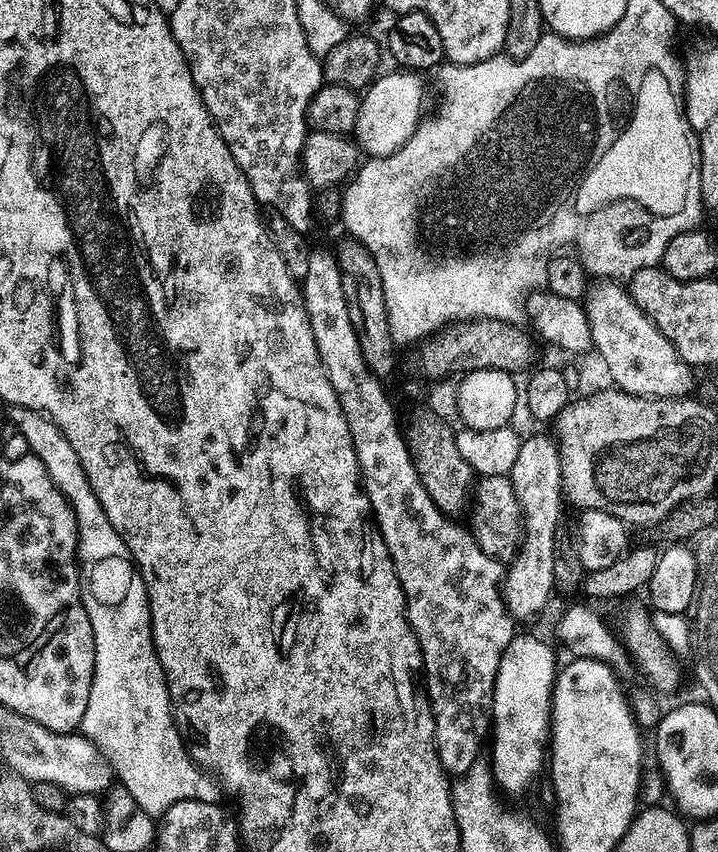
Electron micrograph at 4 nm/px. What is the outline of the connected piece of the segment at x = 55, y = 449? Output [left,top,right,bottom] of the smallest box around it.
[7,406,132,558]

